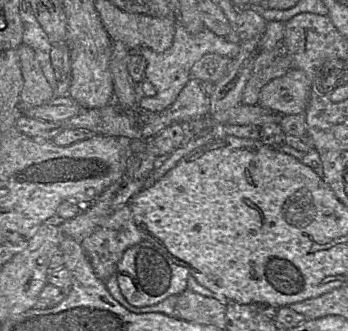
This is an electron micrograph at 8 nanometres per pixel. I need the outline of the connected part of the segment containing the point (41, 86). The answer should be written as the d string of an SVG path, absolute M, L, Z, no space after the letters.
M22 43L17 48L17 50L20 57L21 71L24 80L18 103L19 113L20 115L22 115L22 110L25 110L30 107L40 106L53 99L55 96L53 89L47 81L40 66L40 63L36 58L35 51L33 50L33 48Z

